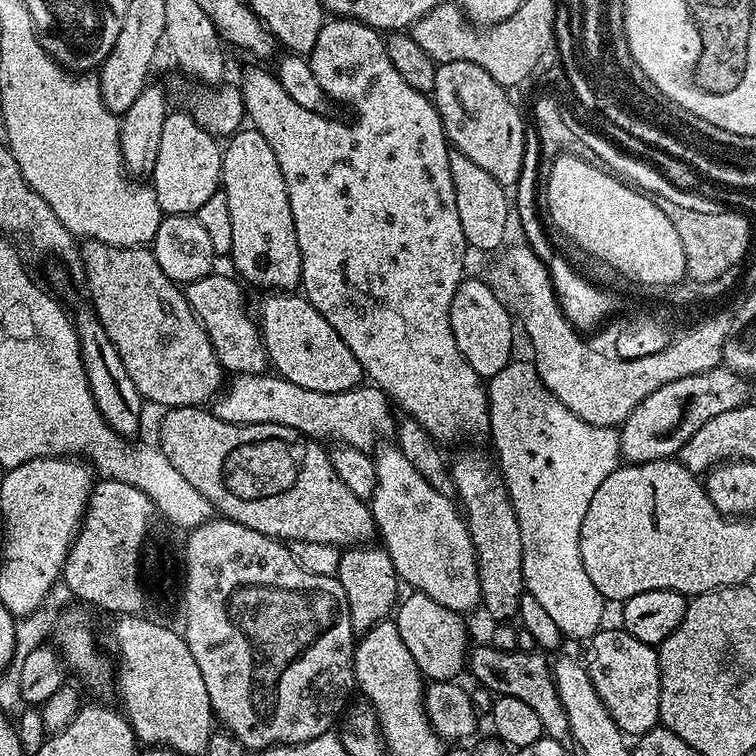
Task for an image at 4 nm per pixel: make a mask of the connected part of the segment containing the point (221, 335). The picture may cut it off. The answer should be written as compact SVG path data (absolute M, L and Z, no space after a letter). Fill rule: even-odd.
M213 272L202 279L189 281L184 288L188 305L195 310L200 323L207 330L221 368L231 375L264 372L269 365L259 325L246 312L240 287L241 283L235 277L232 279Z

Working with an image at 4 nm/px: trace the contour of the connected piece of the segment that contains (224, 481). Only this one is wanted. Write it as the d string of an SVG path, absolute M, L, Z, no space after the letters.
M204 406L169 408L165 411L162 418L158 447L166 454L166 458L170 458L170 462L174 465L174 470L178 470L178 474L182 474L182 478L186 478L186 482L190 482L190 486L194 486L194 490L198 490L198 494L202 494L202 498L209 500L213 509L223 519L238 522L250 530L258 530L258 534L273 536L281 542L305 540L306 542L322 542L323 544L335 544L337 546L364 546L371 541L368 540L371 536L375 537L377 535L371 507L363 499L356 497L354 492L348 490L346 484L340 480L338 474L335 473L334 466L331 464L329 453L326 449L324 450L325 445L319 440L304 436L298 430L290 430L290 426L222 422L222 418L218 418Z

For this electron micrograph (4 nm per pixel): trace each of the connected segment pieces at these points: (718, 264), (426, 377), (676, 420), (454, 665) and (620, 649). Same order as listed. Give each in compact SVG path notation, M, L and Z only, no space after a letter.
M661 199L656 200L656 205L658 210L662 210L662 214L666 214L666 218L670 218L670 222L674 222L674 230L678 230L678 238L682 238L682 250L686 253L686 276L689 281L713 281L729 270L730 266L744 260L748 243L752 240L752 228L743 211L721 210L718 213L702 214L701 211L686 210L677 203Z
M332 18L324 23L322 30L318 34L318 42L314 42L311 52L307 53L306 59L310 70L314 70L314 78L318 82L318 86L322 86L322 90L328 95L329 101L340 104L345 104L350 111L356 115L358 124L343 124L340 120L331 120L328 114L324 112L311 112L305 110L303 106L298 106L298 102L294 102L294 98L290 98L290 94L286 94L286 90L282 90L282 86L276 81L275 75L271 71L268 72L264 66L256 66L260 68L248 68L244 72L244 77L238 81L240 97L244 103L244 115L250 121L251 127L262 134L262 138L266 138L266 142L270 142L270 150L274 150L274 158L278 158L278 170L282 170L282 178L286 182L286 190L290 198L290 214L294 214L294 230L298 234L298 250L302 254L302 270L300 271L300 284L302 285L303 295L308 297L313 306L318 310L318 314L322 314L322 318L326 318L326 322L330 322L330 326L334 326L334 330L338 330L338 334L342 338L342 342L346 342L346 346L350 346L350 354L354 354L354 358L358 358L358 362L364 367L365 377L375 387L381 388L389 399L399 408L406 412L413 420L417 420L419 424L432 435L432 439L437 442L445 442L444 440L452 440L455 436L460 436L463 432L484 432L488 426L488 389L485 381L480 377L475 370L470 366L470 362L466 362L466 358L462 358L462 350L458 350L458 342L454 342L454 330L450 330L450 302L454 302L454 294L458 290L460 281L465 279L464 272L464 255L470 252L470 247L466 238L463 236L461 219L458 218L458 205L455 201L454 181L450 172L450 145L448 137L444 135L444 127L440 121L440 115L436 109L435 103L425 93L414 90L414 86L409 86L400 75L398 70L394 70L394 66L390 62L390 58L386 54L386 46L384 45L385 37L381 35L377 29L371 28L368 24L363 24L360 20L346 20L343 18Z
M712 368L702 374L694 374L686 378L678 378L674 382L668 382L666 386L658 386L654 394L646 394L638 406L619 425L620 434L620 455L629 464L641 464L651 460L666 460L675 457L679 453L680 447L696 433L701 426L706 426L710 418L718 418L718 414L726 414L726 410L740 408L743 404L749 403L753 399L752 388L745 377L736 372L731 372L729 368Z
M413 591L412 596L405 595L399 601L394 612L398 626L398 634L402 634L402 642L406 642L406 650L414 654L414 662L418 662L421 676L429 681L452 680L466 668L466 657L470 651L468 632L464 629L461 613L452 612L446 606L438 606L434 598Z
M601 627L587 645L590 682L625 737L639 738L660 724L660 657L653 645L638 642L623 627L608 627Z

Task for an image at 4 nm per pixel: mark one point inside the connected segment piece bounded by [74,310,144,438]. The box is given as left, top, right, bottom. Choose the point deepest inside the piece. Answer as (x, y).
(117, 398)

